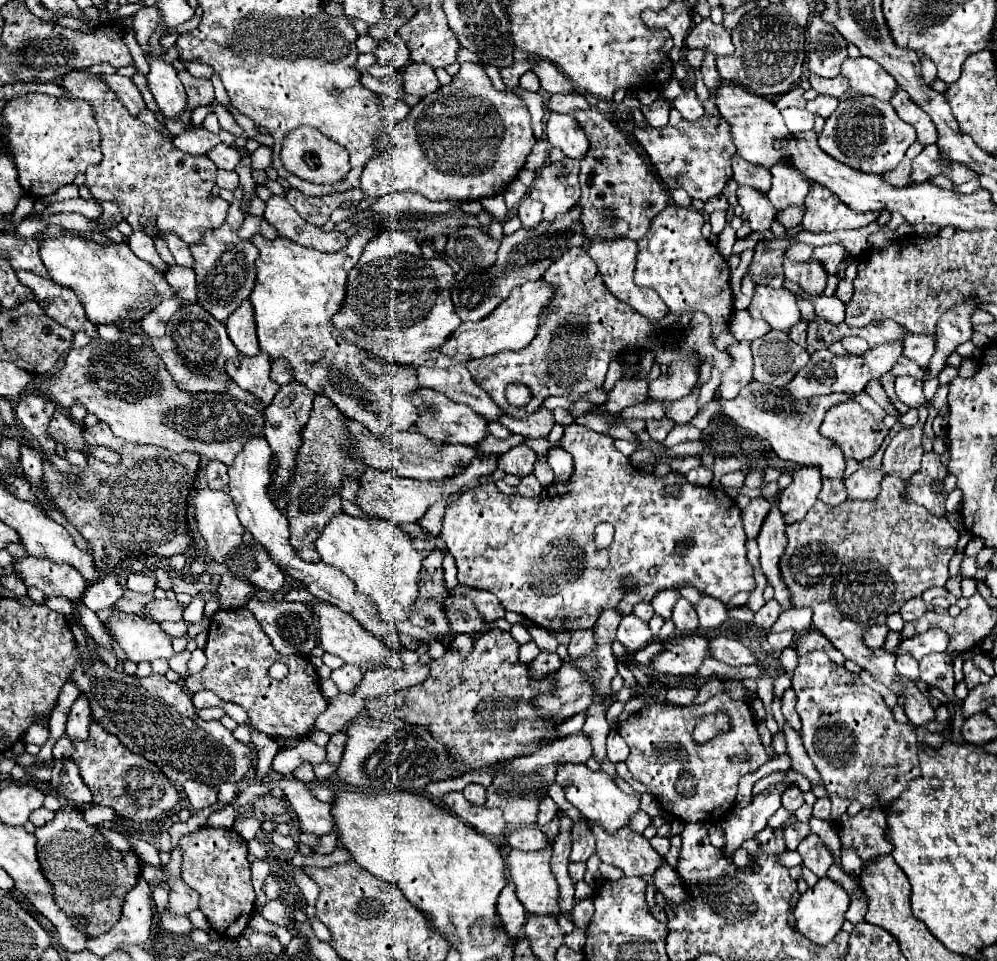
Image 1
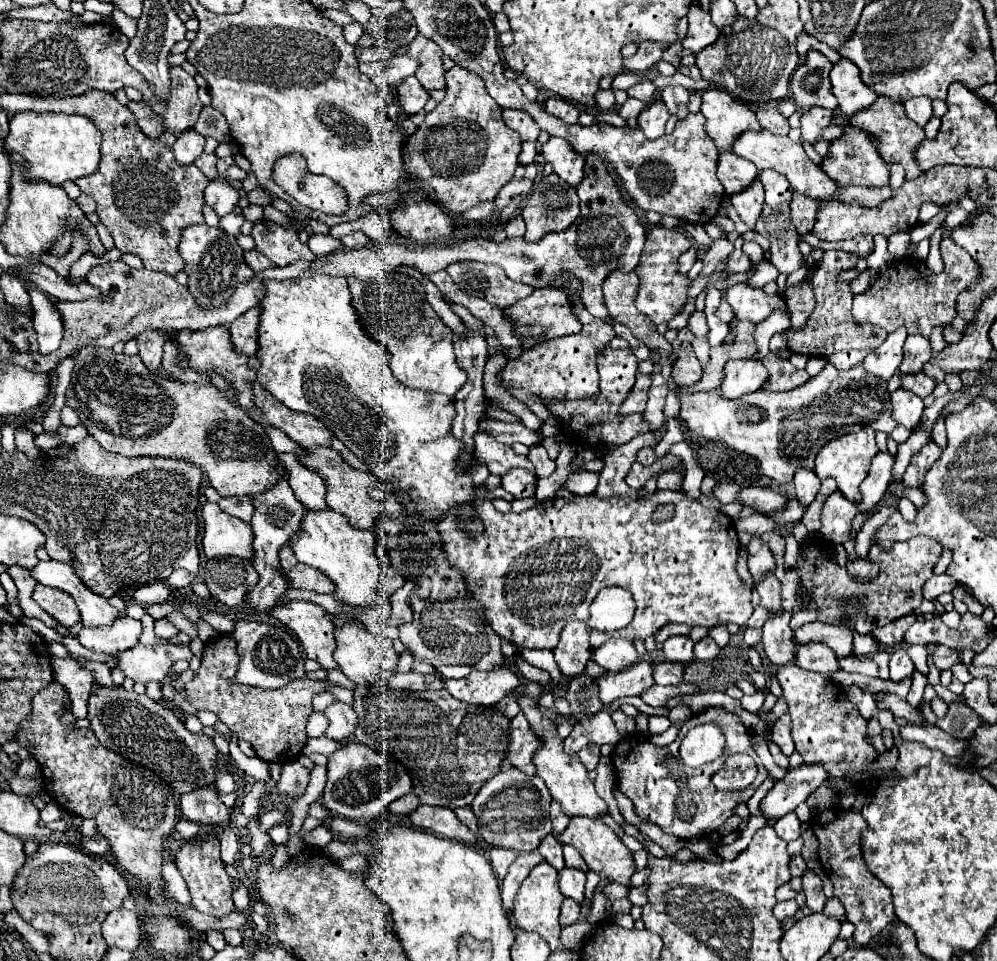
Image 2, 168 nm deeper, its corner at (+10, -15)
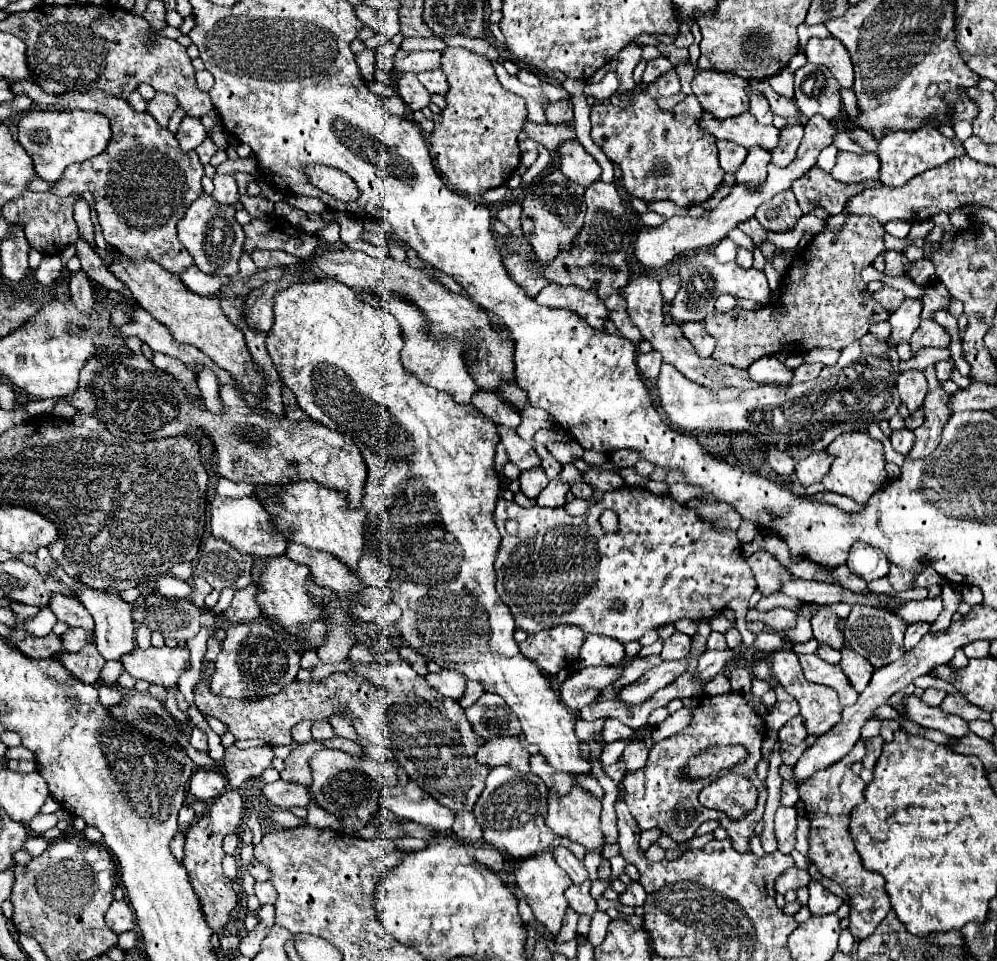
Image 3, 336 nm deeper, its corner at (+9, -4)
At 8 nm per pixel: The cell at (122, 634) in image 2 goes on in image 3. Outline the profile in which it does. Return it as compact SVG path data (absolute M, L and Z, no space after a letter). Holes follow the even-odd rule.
M69 628L61 638L65 652L79 652L87 644L87 640L95 640L95 632L87 632L85 628Z

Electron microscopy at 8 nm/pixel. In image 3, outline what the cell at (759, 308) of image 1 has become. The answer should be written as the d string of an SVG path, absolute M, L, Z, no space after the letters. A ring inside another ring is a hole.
M701 252L697 256L683 258L681 266L679 266L679 276L681 276L681 288L679 288L679 292L673 300L673 306L671 306L671 316L679 322L705 320L705 310L709 310L709 304L713 304L715 298L721 294L731 294L735 298L749 298L749 300L755 300L759 304L767 304L767 300L771 296L767 278L761 270L755 270L755 268L745 270L745 268L739 268L735 262L721 264L709 252ZM687 298L691 302L695 302L701 312L687 312Z

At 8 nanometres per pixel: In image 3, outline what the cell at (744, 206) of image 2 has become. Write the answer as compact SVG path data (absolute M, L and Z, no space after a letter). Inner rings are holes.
M749 148L745 162L739 172L735 172L737 184L747 188L757 188L767 178L767 164L771 160L771 152L765 148Z

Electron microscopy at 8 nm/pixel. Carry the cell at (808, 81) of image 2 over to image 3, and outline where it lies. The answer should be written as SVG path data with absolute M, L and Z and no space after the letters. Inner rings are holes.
M807 62L795 72L795 104L805 118L821 114L827 120L839 116L841 94L839 84L827 68Z

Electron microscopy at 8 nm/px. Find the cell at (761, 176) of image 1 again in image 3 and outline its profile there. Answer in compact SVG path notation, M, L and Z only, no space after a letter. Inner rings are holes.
M719 140L717 142L719 148L719 164L725 172L733 174L739 170L739 166L743 164L745 156L747 156L747 148L735 144L735 142L727 142L727 140Z

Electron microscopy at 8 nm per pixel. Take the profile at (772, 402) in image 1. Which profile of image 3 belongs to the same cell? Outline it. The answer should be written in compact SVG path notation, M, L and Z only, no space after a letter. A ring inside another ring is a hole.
M863 336L857 344L841 350L837 364L825 366L813 382L759 386L753 390L721 388L711 392L701 384L687 380L671 364L663 364L657 380L659 404L673 424L687 432L721 430L731 434L751 434L763 440L767 448L767 462L781 474L793 474L793 466L811 452L825 450L839 434L851 430L865 430L873 422L889 420L897 414L901 404L897 394L899 356L887 348L887 342Z

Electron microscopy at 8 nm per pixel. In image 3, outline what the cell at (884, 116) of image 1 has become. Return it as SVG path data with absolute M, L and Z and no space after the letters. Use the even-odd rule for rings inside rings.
M839 152L831 176L841 182L863 182L879 178L879 156L875 152Z

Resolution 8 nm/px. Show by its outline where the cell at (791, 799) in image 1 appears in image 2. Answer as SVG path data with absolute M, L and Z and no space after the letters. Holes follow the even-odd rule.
M786 813L782 819L778 819L774 829L776 829L776 835L780 839L784 839L786 843L790 843L790 841L800 837L800 821L798 821L796 813Z

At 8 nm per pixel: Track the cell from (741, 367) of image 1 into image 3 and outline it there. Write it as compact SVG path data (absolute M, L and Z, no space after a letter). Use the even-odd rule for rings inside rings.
M761 356L747 368L747 374L757 384L787 384L793 378L793 370L789 370L777 356Z

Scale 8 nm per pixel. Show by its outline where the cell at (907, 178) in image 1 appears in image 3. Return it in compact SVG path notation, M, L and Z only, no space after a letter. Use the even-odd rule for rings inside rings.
M811 168L807 174L803 174L799 180L791 184L791 190L801 206L801 210L813 212L813 208L823 208L829 214L843 212L845 202L863 192L865 188L879 188L879 180L865 180L859 184L843 184L835 178L831 178L821 168Z

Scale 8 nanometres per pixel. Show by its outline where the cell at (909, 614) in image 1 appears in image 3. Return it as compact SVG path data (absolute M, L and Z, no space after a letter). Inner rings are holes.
M853 606L851 614L847 618L847 632L845 638L849 640L851 648L855 652L859 652L861 656L865 656L875 668L881 668L885 664L891 664L895 660L899 660L905 650L903 650L903 632L905 632L905 624L903 620L899 620L899 616L883 610L883 608L875 608L875 606Z

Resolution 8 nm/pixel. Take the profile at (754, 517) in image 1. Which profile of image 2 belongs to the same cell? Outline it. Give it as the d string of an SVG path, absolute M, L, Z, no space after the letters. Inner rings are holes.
M754 535L752 543L748 545L748 569L754 585L758 585L766 573L772 573L776 569L774 555L770 549L764 547L764 541L760 539L760 535Z

